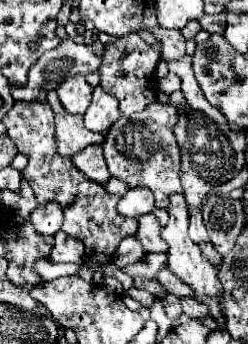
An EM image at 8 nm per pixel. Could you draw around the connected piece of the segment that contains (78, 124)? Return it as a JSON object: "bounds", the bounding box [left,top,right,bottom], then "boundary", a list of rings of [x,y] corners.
{"bounds":[48,91,104,157],"boundary":[[[48,91],[48,103],[56,115],[56,147],[60,155],[70,157],[82,151],[86,145],[104,141],[100,133],[92,133],[90,129],[86,129],[82,115],[72,115],[64,111],[62,103],[58,101],[56,91]]]}

